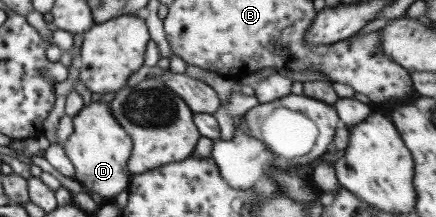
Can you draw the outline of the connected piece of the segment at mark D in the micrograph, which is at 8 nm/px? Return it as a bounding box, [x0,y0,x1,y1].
[63,101,133,201]

